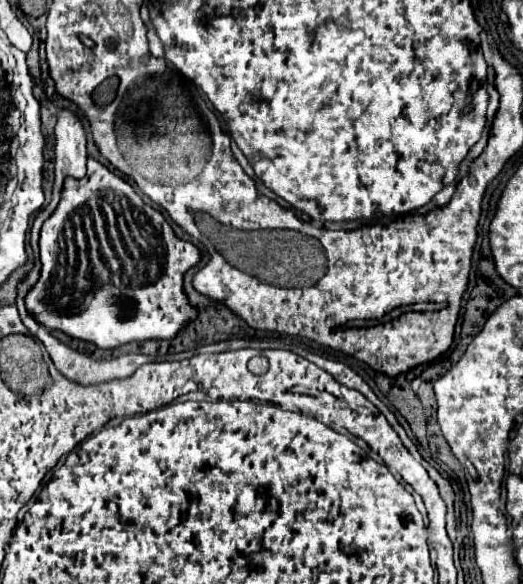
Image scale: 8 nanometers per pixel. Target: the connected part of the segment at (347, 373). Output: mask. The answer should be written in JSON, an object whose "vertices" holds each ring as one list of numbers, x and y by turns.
{"vertices":[[314,356,314,360,312,360,314,364,318,364,320,368,324,368,324,370,328,370,340,384,344,384,344,386,348,386,348,388,354,388,354,390,358,390,358,392,362,392,386,418,388,418,388,422,390,422,390,426,398,432,398,436,402,438,402,442,404,442,404,446,410,450,410,454,414,456,414,458,418,458,420,462,424,462,422,460,422,456,418,454,418,448,416,448,416,444,406,436,406,432,404,432,404,428,398,424,398,420,396,420,396,416,376,398,376,394,370,390,370,386,352,370,352,368,348,368,346,364,342,364,342,362,332,362,332,360,326,360,326,358,320,358,320,356]]}

